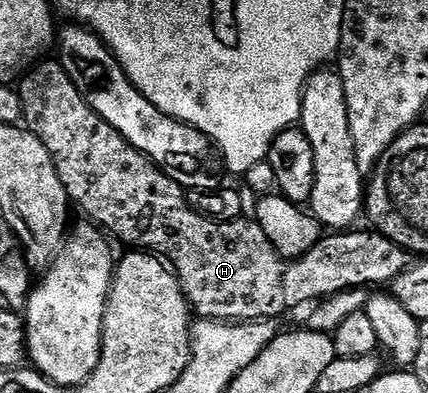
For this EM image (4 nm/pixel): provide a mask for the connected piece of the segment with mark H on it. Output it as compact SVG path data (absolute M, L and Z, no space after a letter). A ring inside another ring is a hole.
M46 60L38 61L36 65L20 79L19 93L23 100L23 112L25 113L23 122L29 131L45 145L47 152L51 152L51 160L55 164L55 172L59 172L59 180L63 180L63 188L67 192L70 203L72 203L76 209L78 206L78 208L89 217L86 219L92 220L102 231L108 232L110 235L113 233L123 245L129 246L125 248L140 248L142 251L156 252L160 255L171 267L173 273L176 274L177 281L181 283L181 291L185 293L185 299L189 301L192 313L196 315L196 317L198 314L198 319L215 318L219 322L259 322L262 320L277 320L280 319L280 314L285 314L288 310L293 310L296 306L301 306L304 302L311 301L312 298L324 300L332 298L335 294L342 294L343 291L352 290L354 288L388 287L402 272L404 272L404 270L409 269L411 265L410 251L403 249L399 244L392 242L390 238L385 238L382 234L376 233L369 228L366 228L366 230L357 230L358 228L353 228L348 232L330 233L328 236L322 237L321 241L316 242L302 258L290 260L277 255L275 248L267 240L263 228L255 220L249 220L249 222L241 222L242 220L210 220L206 215L194 209L194 207L193 211L192 208L189 207L188 200L185 199L186 191L181 185L167 177L146 154L139 152L127 140L123 140L123 136L119 136L119 132L115 132L115 128L111 128L111 124L107 124L107 120L100 118L100 116L90 108L87 104L87 100L75 88L71 76L67 76L67 72L61 66L60 61L45 61Z

